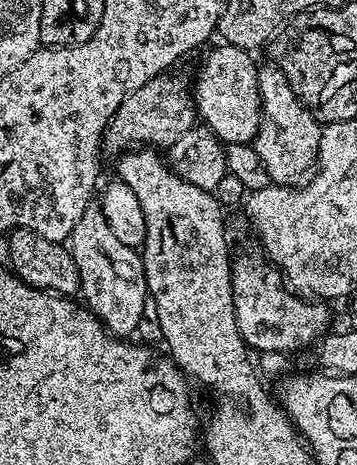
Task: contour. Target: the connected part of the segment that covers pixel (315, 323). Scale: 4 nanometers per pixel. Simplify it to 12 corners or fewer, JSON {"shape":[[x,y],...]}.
{"shape":[[264,254],[232,260],[239,333],[254,352],[312,348],[330,304],[290,290]]}

